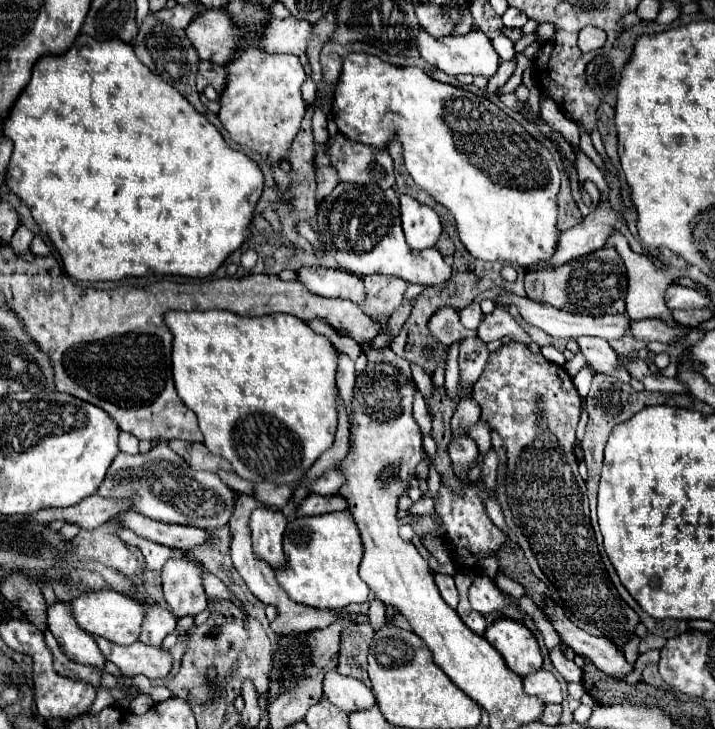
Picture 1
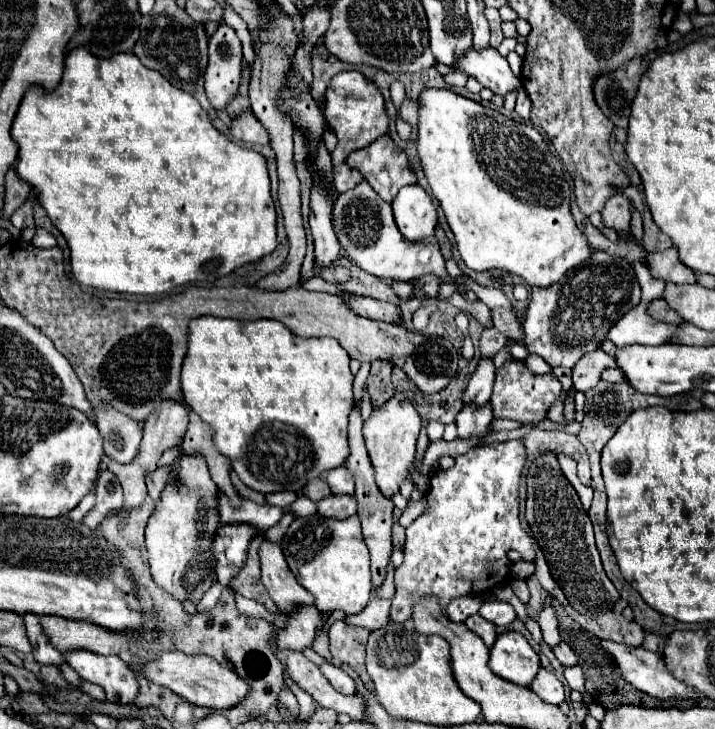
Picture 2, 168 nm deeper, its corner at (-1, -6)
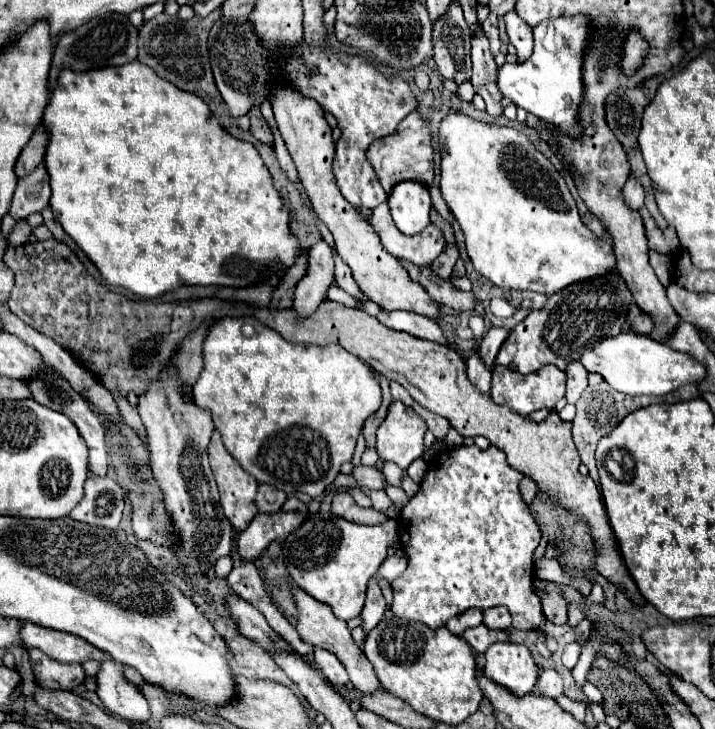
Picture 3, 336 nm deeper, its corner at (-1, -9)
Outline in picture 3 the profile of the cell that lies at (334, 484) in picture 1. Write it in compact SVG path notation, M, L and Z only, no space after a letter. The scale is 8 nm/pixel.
M357 466L351 476L355 478L355 482L361 486L361 488L369 488L369 490L379 490L379 488L385 488L385 476L381 470L377 468L371 468L371 466Z

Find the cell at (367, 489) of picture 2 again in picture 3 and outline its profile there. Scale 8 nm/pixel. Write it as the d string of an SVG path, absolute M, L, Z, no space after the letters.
M371 578L369 584L367 584L367 602L365 602L365 608L361 612L363 628L367 632L373 630L373 626L377 626L381 622L381 618L385 614L385 608L387 608L387 602L383 598L379 582L377 582L377 578Z

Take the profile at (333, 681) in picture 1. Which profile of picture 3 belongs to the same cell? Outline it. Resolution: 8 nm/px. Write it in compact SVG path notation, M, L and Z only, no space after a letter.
M315 648L313 662L315 662L315 666L325 674L325 678L327 678L331 684L335 684L335 686L345 686L345 684L349 682L345 666L343 666L343 664L339 662L339 658L337 658L335 654L331 654L329 650Z

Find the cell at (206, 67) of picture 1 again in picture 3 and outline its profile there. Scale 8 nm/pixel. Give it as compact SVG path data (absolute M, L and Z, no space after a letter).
M255 106L255 108L251 108L247 116L249 116L249 120L251 120L251 134L253 134L257 140L265 142L265 144L273 144L271 130L269 130L269 126L265 124L265 120L261 118L259 108L257 108L257 106Z

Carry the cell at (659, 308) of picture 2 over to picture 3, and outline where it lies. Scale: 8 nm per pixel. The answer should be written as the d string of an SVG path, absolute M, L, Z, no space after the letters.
M631 304L629 310L629 326L639 334L651 334L653 330L653 318L649 314L643 314L643 310L637 304Z

